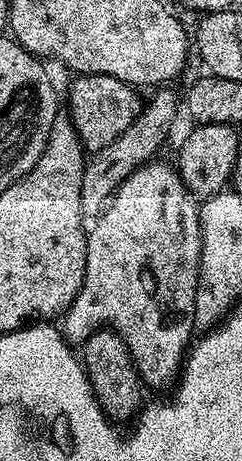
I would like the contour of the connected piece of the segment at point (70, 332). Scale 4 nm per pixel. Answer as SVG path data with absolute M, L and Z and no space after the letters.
M151 161L137 167L119 185L105 211L93 220L94 228L89 228L86 237L86 276L78 296L60 319L60 330L71 345L85 343L88 329L106 328L116 332L128 345L138 378L147 388L169 388L179 378L192 343L190 334L196 331L194 298L202 252L199 204L177 170L171 164L169 167L158 162Z

